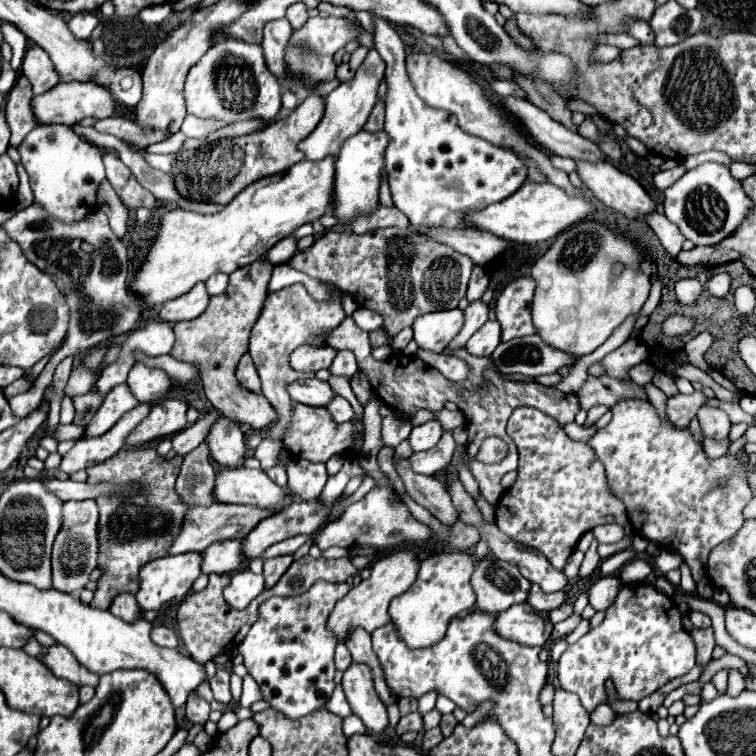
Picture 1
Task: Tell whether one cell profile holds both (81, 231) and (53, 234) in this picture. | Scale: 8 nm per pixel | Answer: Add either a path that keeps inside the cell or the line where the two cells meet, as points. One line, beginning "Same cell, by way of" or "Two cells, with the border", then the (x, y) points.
Same cell, by way of (67, 233)

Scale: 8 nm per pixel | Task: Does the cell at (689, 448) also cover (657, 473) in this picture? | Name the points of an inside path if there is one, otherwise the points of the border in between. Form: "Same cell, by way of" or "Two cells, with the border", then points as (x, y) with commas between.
Same cell, by way of (673, 473)

